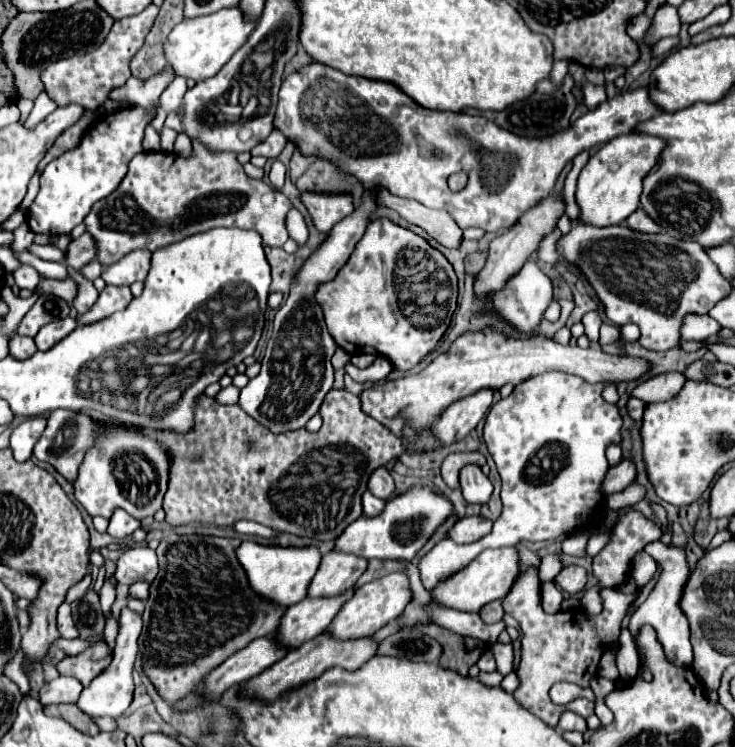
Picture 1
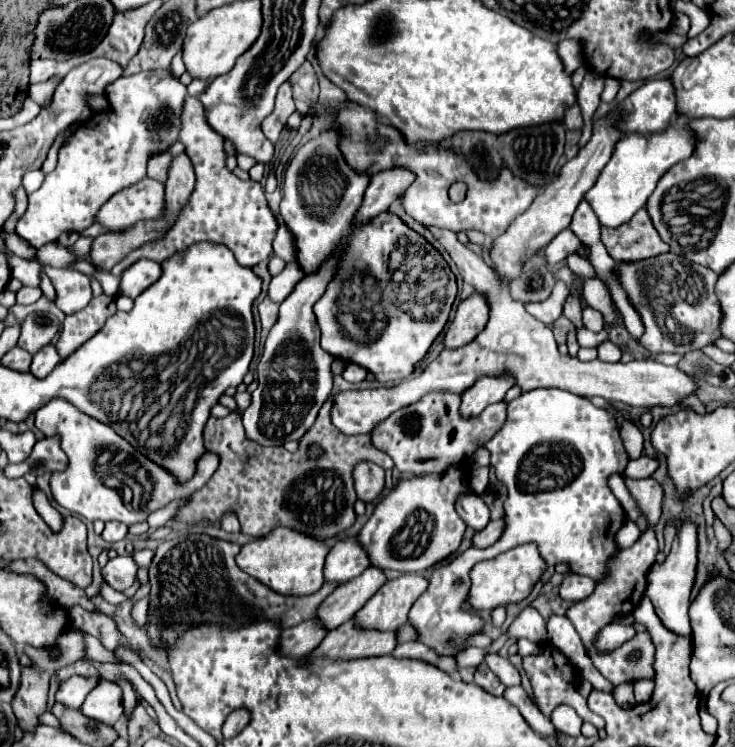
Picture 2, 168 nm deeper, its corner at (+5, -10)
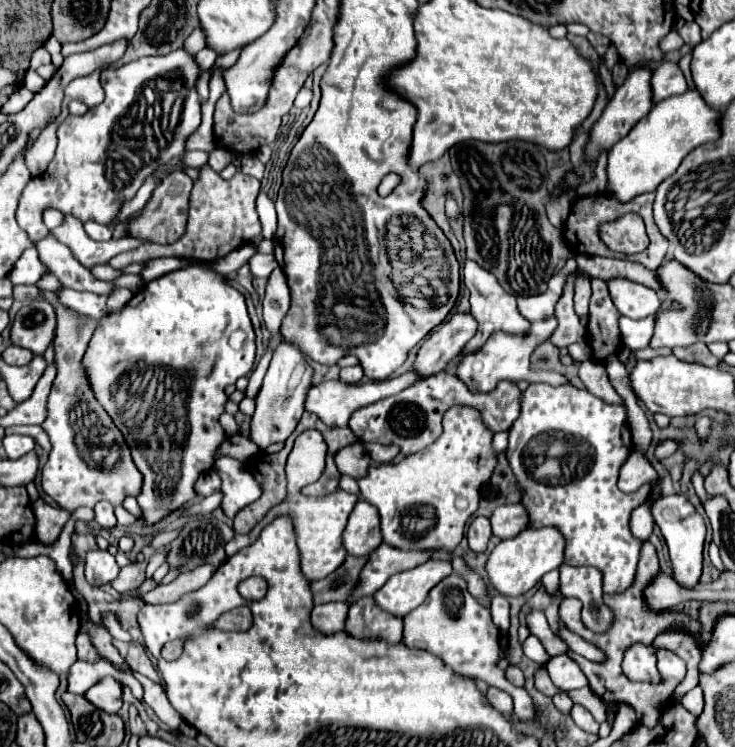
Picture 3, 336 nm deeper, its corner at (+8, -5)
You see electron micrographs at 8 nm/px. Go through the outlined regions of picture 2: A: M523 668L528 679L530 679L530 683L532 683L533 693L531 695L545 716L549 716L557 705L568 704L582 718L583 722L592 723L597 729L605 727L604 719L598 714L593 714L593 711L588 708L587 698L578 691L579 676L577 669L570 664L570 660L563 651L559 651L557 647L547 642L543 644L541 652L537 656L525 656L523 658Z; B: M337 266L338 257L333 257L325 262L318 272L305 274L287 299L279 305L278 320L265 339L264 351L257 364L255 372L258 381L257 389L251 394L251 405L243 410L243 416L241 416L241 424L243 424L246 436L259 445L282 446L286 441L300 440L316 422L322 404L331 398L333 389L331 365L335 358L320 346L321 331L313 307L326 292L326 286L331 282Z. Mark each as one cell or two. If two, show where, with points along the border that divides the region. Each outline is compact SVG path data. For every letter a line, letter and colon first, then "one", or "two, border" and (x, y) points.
A: one
B: one

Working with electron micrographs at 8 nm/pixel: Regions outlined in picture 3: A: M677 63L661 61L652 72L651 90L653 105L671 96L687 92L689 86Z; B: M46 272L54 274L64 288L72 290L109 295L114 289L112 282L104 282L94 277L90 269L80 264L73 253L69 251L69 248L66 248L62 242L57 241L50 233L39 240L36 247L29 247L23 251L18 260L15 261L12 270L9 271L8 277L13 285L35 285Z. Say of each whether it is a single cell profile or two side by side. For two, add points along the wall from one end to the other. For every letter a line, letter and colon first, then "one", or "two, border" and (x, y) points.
A: one
B: two, border (36, 247), (38, 259), (48, 271)

